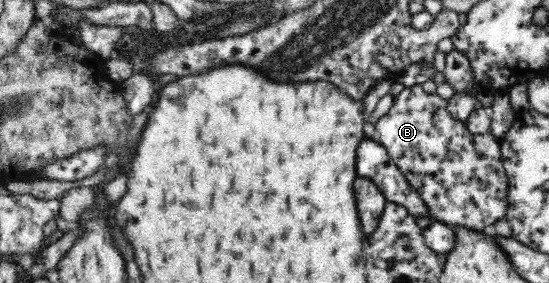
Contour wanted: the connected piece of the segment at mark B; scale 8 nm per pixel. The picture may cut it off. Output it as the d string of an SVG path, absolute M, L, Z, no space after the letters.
M420 85L406 87L396 96L390 111L375 122L377 139L424 201L429 220L487 231L498 219L505 218L508 210L508 178L503 168L500 141L490 132L470 132L466 121L460 121L448 112L448 101L436 93L427 93Z

